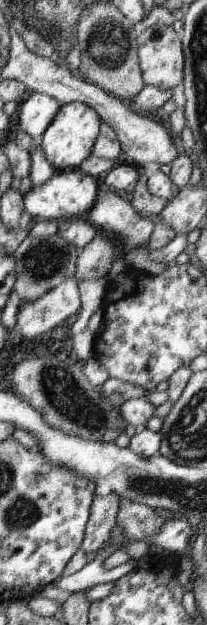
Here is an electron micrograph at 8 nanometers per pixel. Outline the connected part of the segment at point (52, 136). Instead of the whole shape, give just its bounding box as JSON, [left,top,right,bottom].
[39,102,100,171]

